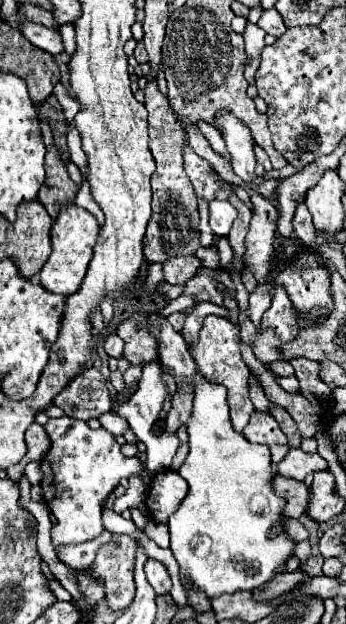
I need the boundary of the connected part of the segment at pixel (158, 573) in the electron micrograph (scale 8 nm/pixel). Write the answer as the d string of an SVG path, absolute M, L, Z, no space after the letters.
M148 558L148 560L146 560L146 566L144 566L144 572L146 572L146 576L148 576L148 582L150 582L152 588L156 590L156 594L166 594L166 592L170 592L172 582L170 582L170 574L168 574L168 570L166 570L164 564L160 564L158 560Z

